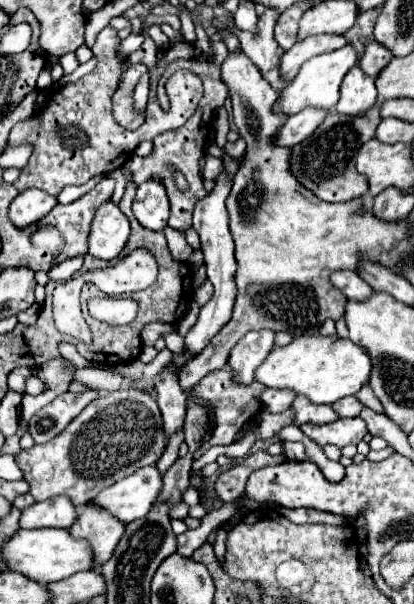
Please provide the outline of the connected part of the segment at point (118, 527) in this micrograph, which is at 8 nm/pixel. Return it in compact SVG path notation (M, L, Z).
M91 504L79 508L79 516L75 524L69 528L71 536L85 538L93 546L95 564L105 564L109 556L113 556L117 542L125 532L125 524L121 520L109 516L105 508L93 508Z

